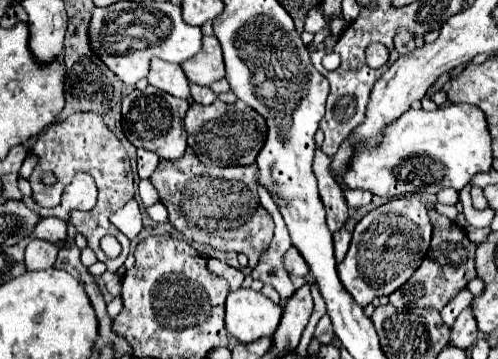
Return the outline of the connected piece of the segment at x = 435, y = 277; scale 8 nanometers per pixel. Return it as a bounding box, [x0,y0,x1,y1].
[388,207,476,309]

